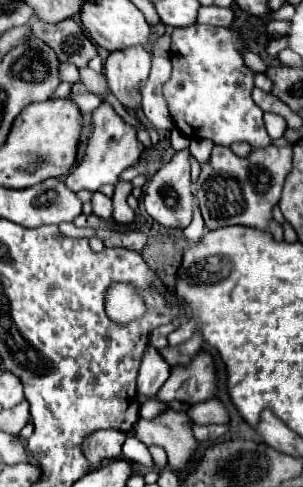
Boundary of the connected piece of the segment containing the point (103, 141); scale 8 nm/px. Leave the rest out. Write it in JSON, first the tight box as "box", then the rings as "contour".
{"box":[66,102,144,192],"contour":[[[102,102],[92,112],[92,132],[88,136],[88,146],[82,162],[68,174],[66,186],[70,190],[92,190],[96,192],[104,184],[116,184],[120,174],[138,162],[144,146],[136,138],[136,130],[124,122],[108,102]]]}

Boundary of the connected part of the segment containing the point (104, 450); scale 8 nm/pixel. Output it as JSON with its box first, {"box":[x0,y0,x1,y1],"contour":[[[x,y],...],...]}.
{"box":[82,429,126,466],"contour":[[[113,429],[96,430],[86,438],[82,454],[86,454],[92,466],[100,466],[102,460],[120,456],[120,448],[124,440],[126,440],[124,432]]]}

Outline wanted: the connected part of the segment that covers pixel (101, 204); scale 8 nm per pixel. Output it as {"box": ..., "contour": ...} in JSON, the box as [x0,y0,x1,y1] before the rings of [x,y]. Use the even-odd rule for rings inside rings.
{"box":[92,192,112,218],"contour":[[[96,192],[92,196],[92,208],[94,208],[96,216],[112,218],[112,198],[110,196],[104,196],[102,192]]]}

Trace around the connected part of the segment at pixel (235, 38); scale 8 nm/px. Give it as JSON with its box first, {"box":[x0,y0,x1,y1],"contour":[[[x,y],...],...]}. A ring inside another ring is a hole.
{"box":[162,24,272,146],"contour":[[[206,24],[174,28],[170,40],[172,76],[162,86],[162,94],[176,128],[186,138],[210,138],[214,144],[224,146],[232,142],[268,146],[272,140],[262,122],[264,112],[252,100],[254,72],[244,64],[242,56],[248,50],[246,40],[230,28]]]}

